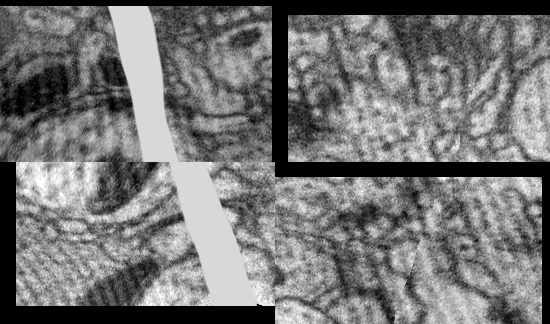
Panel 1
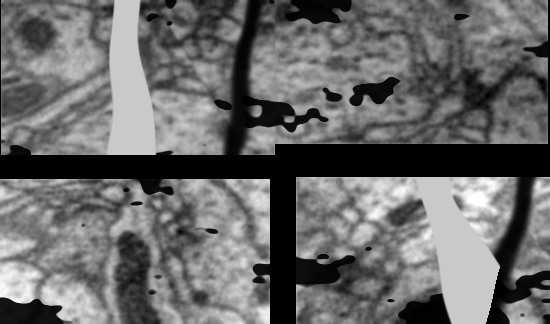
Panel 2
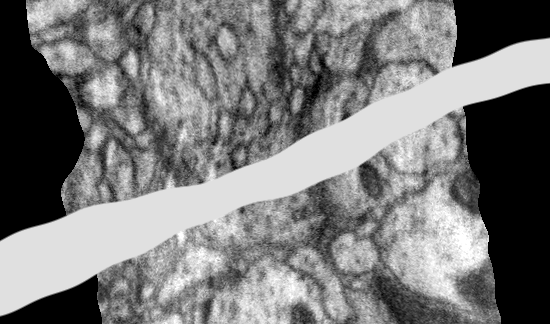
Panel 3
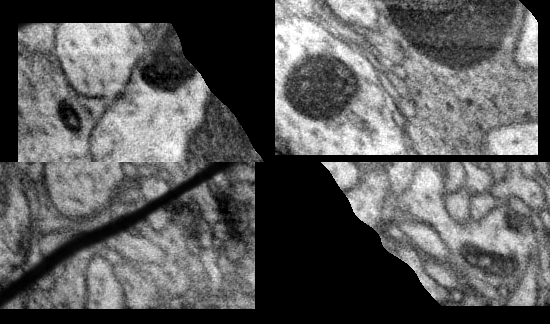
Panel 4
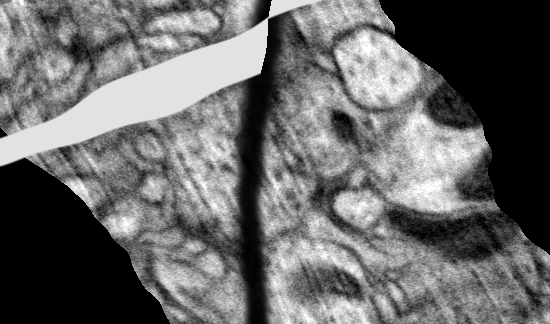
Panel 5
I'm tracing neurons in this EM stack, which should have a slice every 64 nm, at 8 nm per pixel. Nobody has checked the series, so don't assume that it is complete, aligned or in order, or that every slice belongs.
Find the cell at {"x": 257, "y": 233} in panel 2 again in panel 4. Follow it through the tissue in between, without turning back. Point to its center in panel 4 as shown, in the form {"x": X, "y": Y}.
{"x": 82, "y": 174}

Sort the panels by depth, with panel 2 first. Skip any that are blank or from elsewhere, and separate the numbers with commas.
2, 3, 5, 1, 4

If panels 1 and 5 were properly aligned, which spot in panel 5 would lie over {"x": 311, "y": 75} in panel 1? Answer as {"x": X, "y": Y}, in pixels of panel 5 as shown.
{"x": 197, "y": 246}

